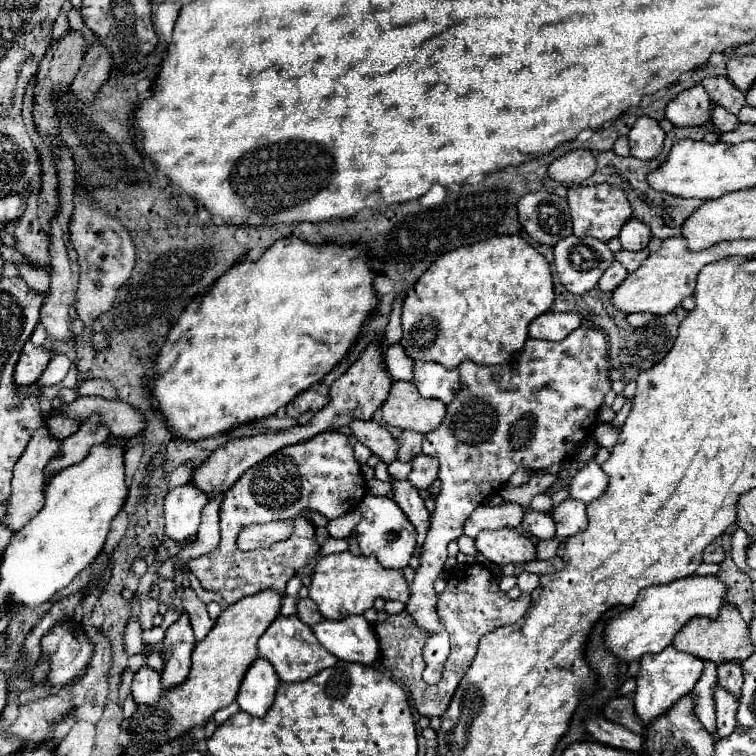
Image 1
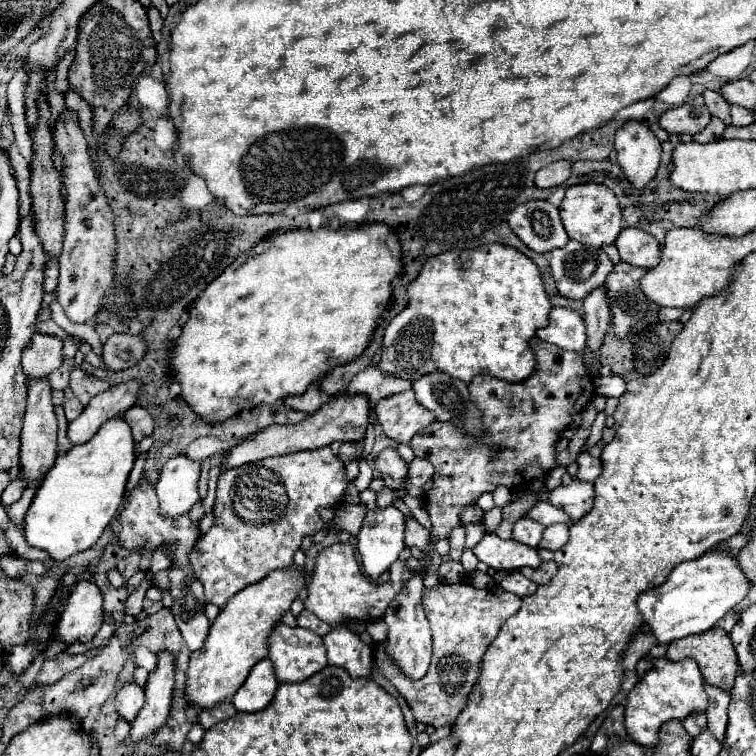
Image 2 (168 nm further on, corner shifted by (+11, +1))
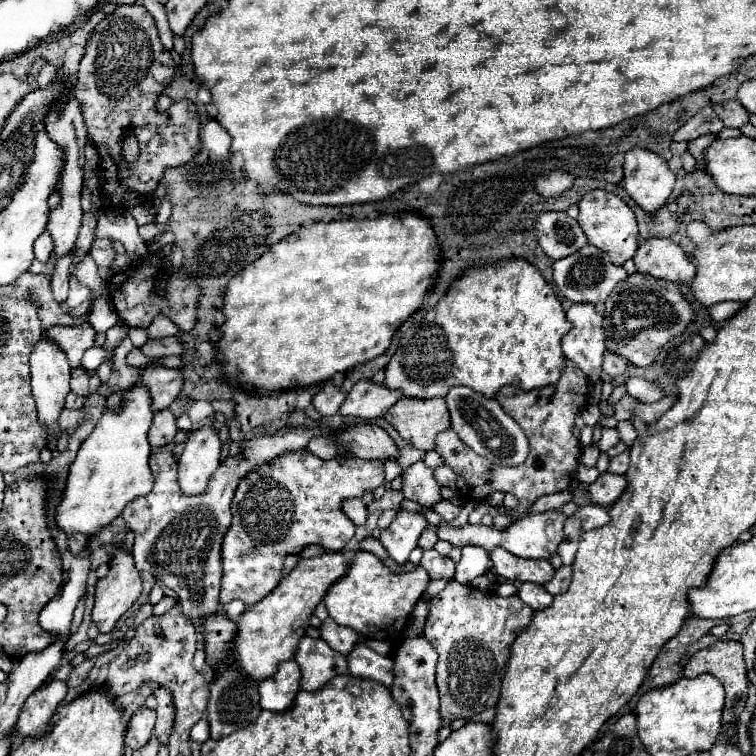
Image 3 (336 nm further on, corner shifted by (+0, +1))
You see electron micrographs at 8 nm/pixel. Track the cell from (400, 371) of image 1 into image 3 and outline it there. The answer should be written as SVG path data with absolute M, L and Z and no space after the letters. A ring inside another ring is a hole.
M371 380L357 382L353 390L347 394L339 414L343 416L361 416L365 420L379 418L379 414L387 412L401 398L399 390L389 390L385 386L373 384Z

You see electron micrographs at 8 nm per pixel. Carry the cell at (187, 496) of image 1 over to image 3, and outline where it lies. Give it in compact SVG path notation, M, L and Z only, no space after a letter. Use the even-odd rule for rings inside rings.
M209 422L193 430L179 458L179 486L185 494L203 494L211 474L221 464L219 426Z

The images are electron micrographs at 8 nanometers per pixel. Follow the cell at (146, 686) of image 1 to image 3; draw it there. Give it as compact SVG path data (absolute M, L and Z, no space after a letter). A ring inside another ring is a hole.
M141 708L139 712L133 714L129 722L129 732L127 732L127 748L131 752L141 750L151 738L153 738L153 728L155 728L155 712L149 708Z

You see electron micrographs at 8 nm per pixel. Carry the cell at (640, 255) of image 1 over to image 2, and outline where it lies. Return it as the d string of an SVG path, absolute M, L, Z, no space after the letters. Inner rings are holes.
M618 262L606 278L608 300L612 308L612 324L616 336L624 336L632 324L642 320L650 310L652 302L648 302L640 290L638 282L644 274L644 268L628 266L628 262Z

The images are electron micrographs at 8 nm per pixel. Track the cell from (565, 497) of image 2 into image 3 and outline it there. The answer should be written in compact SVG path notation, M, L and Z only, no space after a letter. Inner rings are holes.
M601 474L591 486L589 486L589 498L593 504L599 506L611 506L627 488L627 478L623 474Z

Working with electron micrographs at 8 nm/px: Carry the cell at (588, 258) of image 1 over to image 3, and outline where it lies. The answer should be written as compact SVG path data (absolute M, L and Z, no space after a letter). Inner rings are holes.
M585 246L579 254L567 256L563 260L553 262L553 284L557 286L557 292L569 300L569 302L605 302L611 290L615 288L617 282L627 278L627 272L621 266L611 264L605 252L597 250L595 246Z

